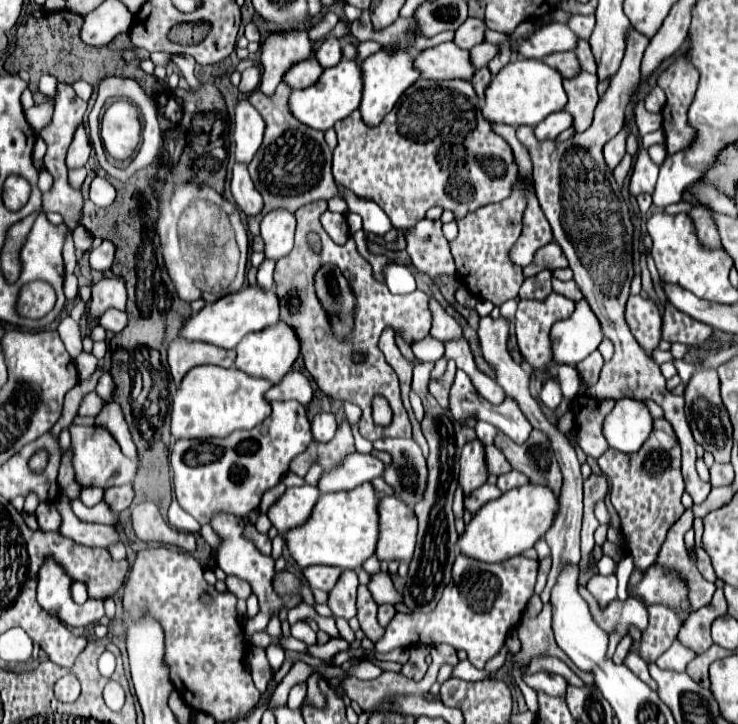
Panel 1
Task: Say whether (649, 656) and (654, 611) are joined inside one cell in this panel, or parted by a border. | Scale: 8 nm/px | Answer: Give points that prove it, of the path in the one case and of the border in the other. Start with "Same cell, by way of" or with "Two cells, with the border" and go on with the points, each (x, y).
Same cell, by way of (655, 651), (662, 617)

